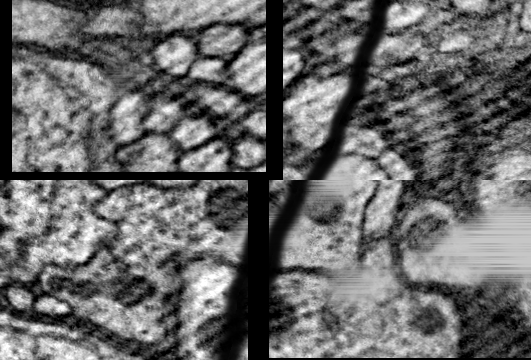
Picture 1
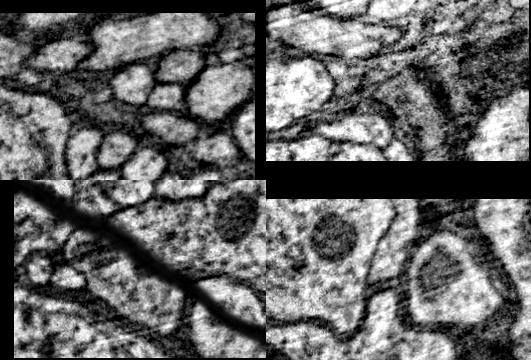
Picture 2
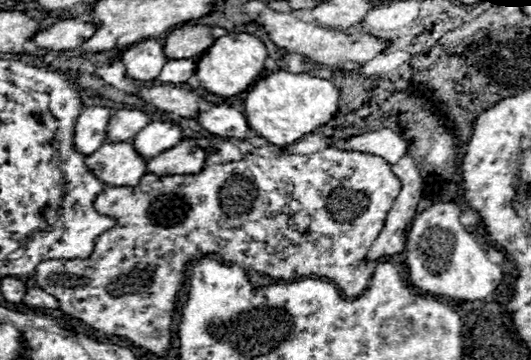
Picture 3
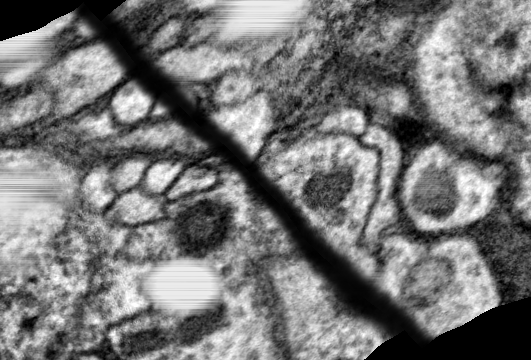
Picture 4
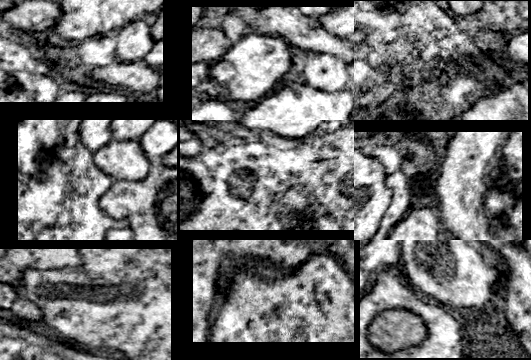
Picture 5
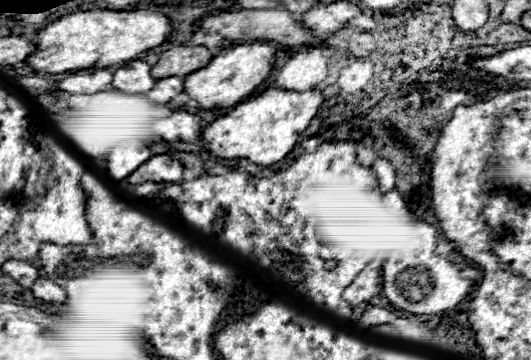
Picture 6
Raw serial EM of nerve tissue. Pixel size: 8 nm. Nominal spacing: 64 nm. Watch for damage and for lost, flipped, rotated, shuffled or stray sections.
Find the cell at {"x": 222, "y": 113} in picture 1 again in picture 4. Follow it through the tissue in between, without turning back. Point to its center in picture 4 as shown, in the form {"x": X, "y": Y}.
{"x": 152, "y": 136}

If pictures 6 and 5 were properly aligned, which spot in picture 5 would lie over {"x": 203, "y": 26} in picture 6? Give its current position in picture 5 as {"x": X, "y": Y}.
{"x": 219, "y": 12}

